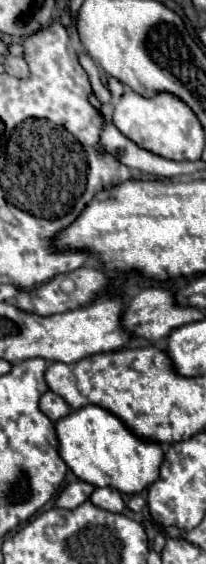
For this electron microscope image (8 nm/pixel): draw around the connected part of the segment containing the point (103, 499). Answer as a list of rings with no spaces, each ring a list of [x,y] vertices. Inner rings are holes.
[[[96,488],[94,494],[90,496],[90,500],[110,512],[122,512],[124,510],[124,500],[122,494],[116,488]]]

